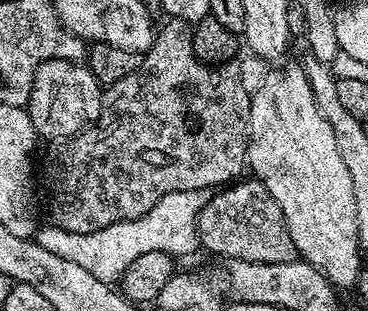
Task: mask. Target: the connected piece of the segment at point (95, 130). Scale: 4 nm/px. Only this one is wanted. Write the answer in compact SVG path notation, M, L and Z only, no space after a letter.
M167 18L164 26L158 27L153 44L142 55L139 67L125 80L117 80L117 84L106 87L103 91L103 103L99 119L91 123L90 126L79 131L78 134L64 138L58 143L59 146L47 158L47 163L43 166L43 178L47 181L47 194L51 197L51 218L54 225L65 228L69 232L97 232L101 228L109 228L109 224L117 224L125 220L133 220L161 196L169 192L189 192L190 190L210 191L212 188L223 188L228 184L234 183L240 177L239 174L247 166L247 129L249 128L249 108L251 107L251 94L247 86L243 83L243 74L238 70L235 62L224 62L221 66L208 66L207 63L196 56L193 52L193 36L191 35L192 23L176 18Z

